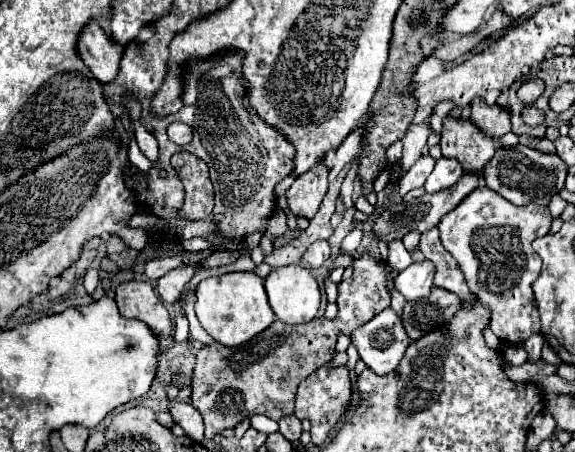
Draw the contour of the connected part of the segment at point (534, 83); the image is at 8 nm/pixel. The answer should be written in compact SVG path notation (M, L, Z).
M533 78L521 85L517 96L526 105L532 105L542 94L544 88L545 84L542 80Z

